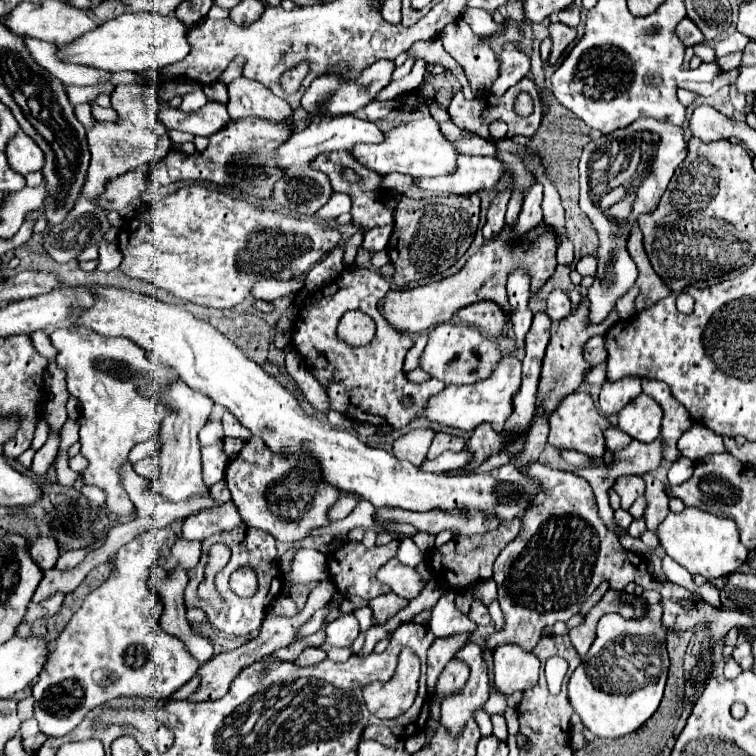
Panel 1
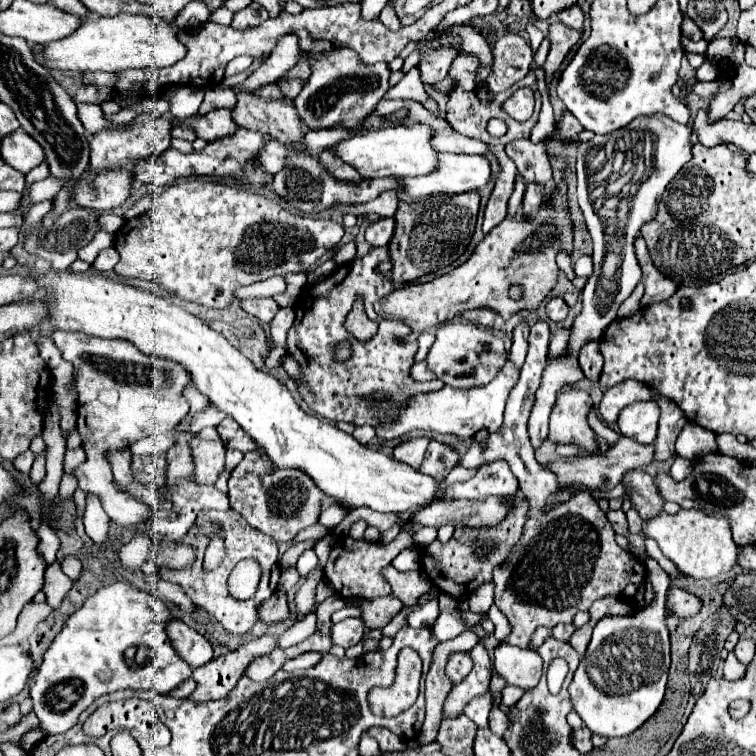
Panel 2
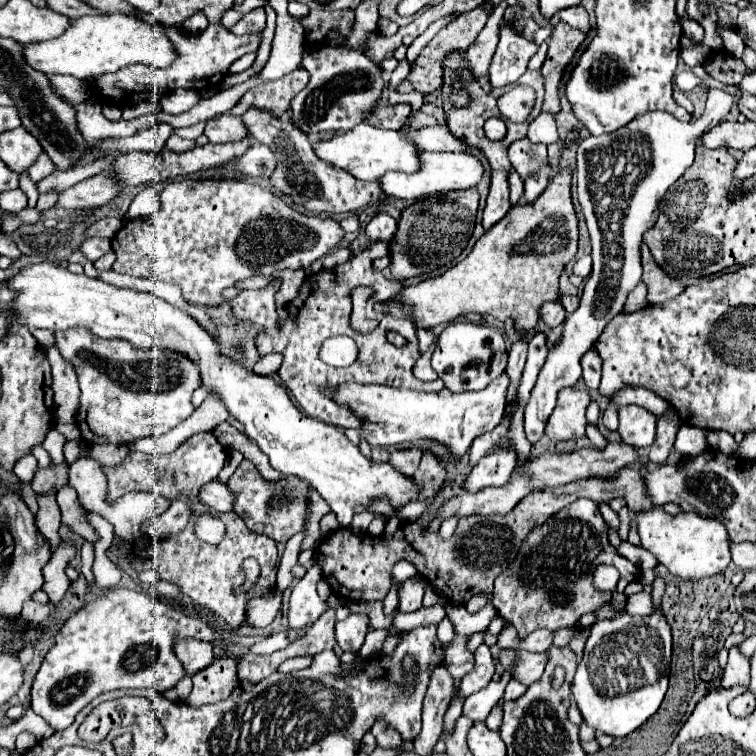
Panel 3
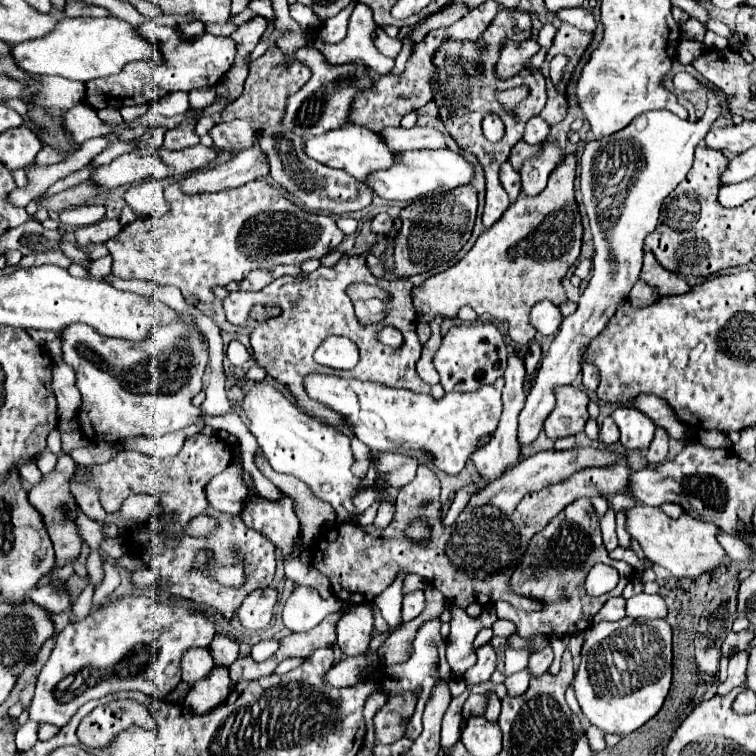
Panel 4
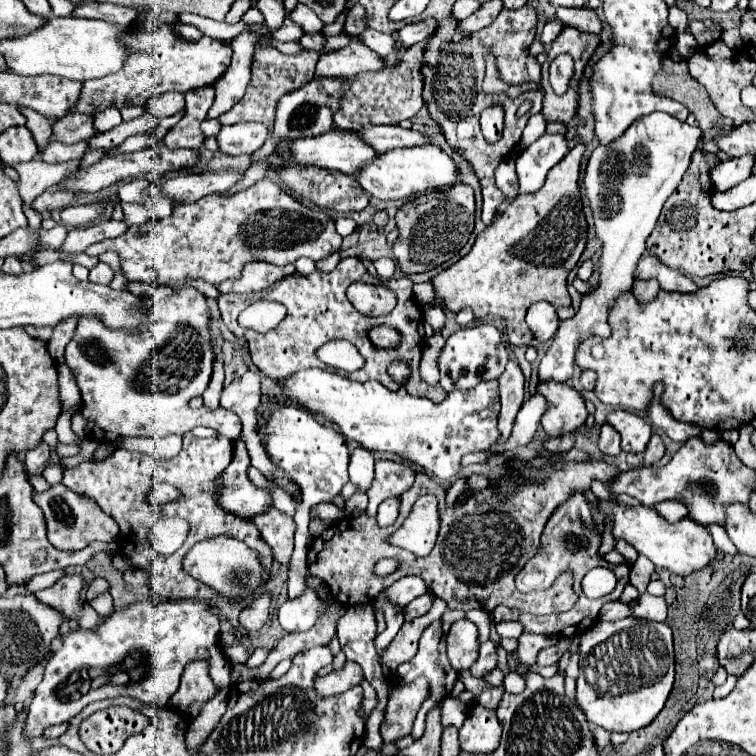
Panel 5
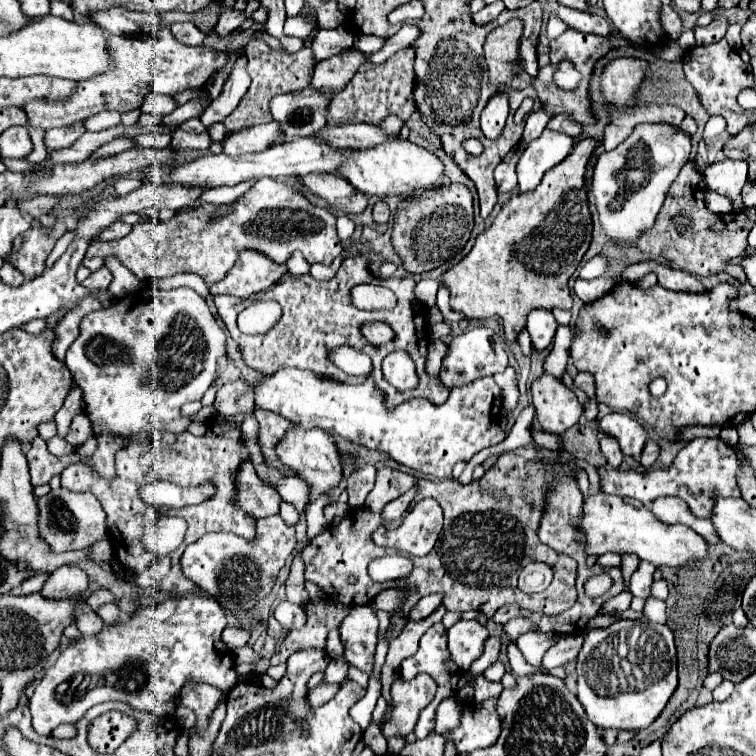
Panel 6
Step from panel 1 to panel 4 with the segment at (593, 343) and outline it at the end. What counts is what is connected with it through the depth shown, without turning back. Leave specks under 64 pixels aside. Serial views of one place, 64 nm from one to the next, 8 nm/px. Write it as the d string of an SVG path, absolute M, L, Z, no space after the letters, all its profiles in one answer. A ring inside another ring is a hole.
M584 362L582 364L582 382L584 382L584 388L598 388L598 380L600 380L598 370L590 362Z

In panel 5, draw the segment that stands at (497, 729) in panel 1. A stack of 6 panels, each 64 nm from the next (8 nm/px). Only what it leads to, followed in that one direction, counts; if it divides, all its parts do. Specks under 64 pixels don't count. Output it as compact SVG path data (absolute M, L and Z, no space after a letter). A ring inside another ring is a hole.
M500 686L500 688L492 688L492 690L488 690L488 692L482 692L476 700L478 700L480 704L484 704L490 712L496 712L496 710L498 710L498 704L500 704L500 698L502 698L502 694L504 694L504 688Z

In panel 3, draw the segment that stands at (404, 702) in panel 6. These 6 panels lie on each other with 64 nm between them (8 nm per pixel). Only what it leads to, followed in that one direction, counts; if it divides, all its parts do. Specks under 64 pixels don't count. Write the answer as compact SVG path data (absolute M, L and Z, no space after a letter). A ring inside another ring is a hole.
M380 722L380 724L374 724L370 732L374 734L374 738L376 738L376 742L378 742L378 746L380 746L380 748L398 750L398 748L402 746L402 738L400 738L400 734L398 734L396 730L388 728L384 722Z

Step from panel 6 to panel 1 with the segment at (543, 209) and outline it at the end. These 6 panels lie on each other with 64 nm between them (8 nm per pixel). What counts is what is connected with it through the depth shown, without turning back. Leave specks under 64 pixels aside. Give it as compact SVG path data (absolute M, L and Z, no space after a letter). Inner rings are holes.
M544 224L534 228L528 236L524 236L524 240L520 242L518 248L508 246L510 234L512 234L512 228L506 226L494 242L484 244L466 262L466 266L454 276L448 276L434 284L410 288L410 290L390 290L380 305L382 315L398 332L418 334L422 330L428 330L430 326L448 322L454 312L458 312L460 308L464 308L476 300L496 300L504 308L504 312L508 312L506 278L514 268L526 268L530 272L532 294L534 294L546 282L546 278L550 278L554 274L554 268L558 264L556 262L556 248L558 248L556 236Z

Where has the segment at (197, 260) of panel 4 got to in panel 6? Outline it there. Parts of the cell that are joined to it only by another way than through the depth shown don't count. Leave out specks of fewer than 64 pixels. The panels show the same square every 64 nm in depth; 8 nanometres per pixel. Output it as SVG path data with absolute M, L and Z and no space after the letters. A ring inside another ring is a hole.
M260 178L228 208L228 214L216 216L214 212L220 208L224 206L200 204L180 208L170 220L136 224L132 232L120 240L92 242L86 256L104 258L114 254L142 282L158 282L174 274L192 272L202 276L206 284L214 284L226 278L242 250L256 250L276 264L286 264L296 250L300 250L310 264L330 264L342 252L334 214L312 206L298 190L272 178Z

